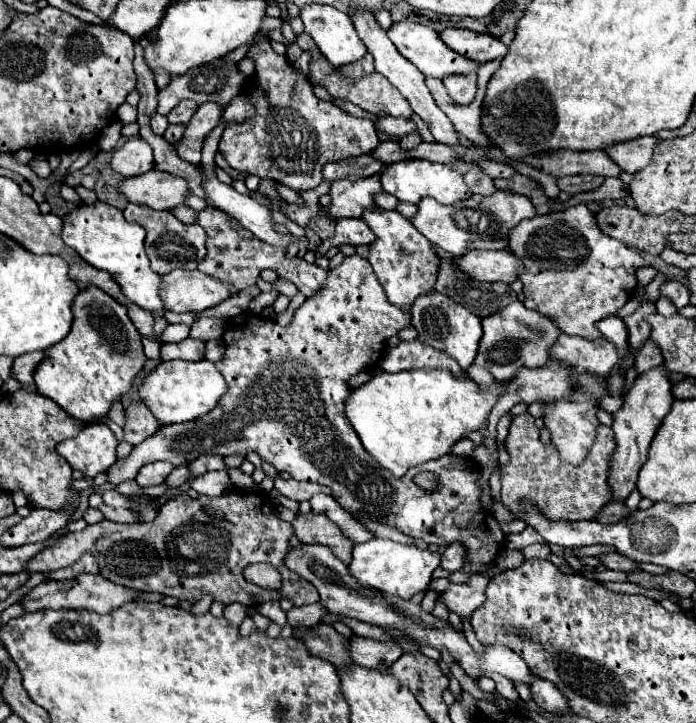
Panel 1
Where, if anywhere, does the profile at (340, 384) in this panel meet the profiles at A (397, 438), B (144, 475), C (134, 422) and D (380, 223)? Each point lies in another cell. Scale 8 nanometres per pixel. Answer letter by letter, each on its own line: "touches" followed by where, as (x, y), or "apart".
A: touches (375, 457)
B: touches (152, 462)
C: touches (146, 438)
D: touches (383, 289)

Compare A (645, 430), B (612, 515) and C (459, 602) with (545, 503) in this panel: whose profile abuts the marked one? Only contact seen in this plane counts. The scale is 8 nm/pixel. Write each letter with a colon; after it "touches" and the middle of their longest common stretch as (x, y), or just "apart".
A: touches (609, 463)
B: touches (602, 508)
C: apart

